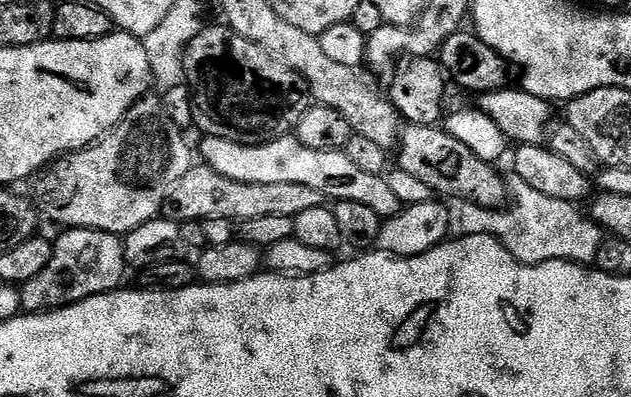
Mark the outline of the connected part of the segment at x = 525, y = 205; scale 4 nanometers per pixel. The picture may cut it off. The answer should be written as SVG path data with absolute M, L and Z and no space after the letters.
M521 179L510 183L510 202L503 207L483 207L477 203L461 202L460 235L489 235L500 242L520 263L566 261L592 265L605 232L574 203L546 197L538 189L530 189Z

